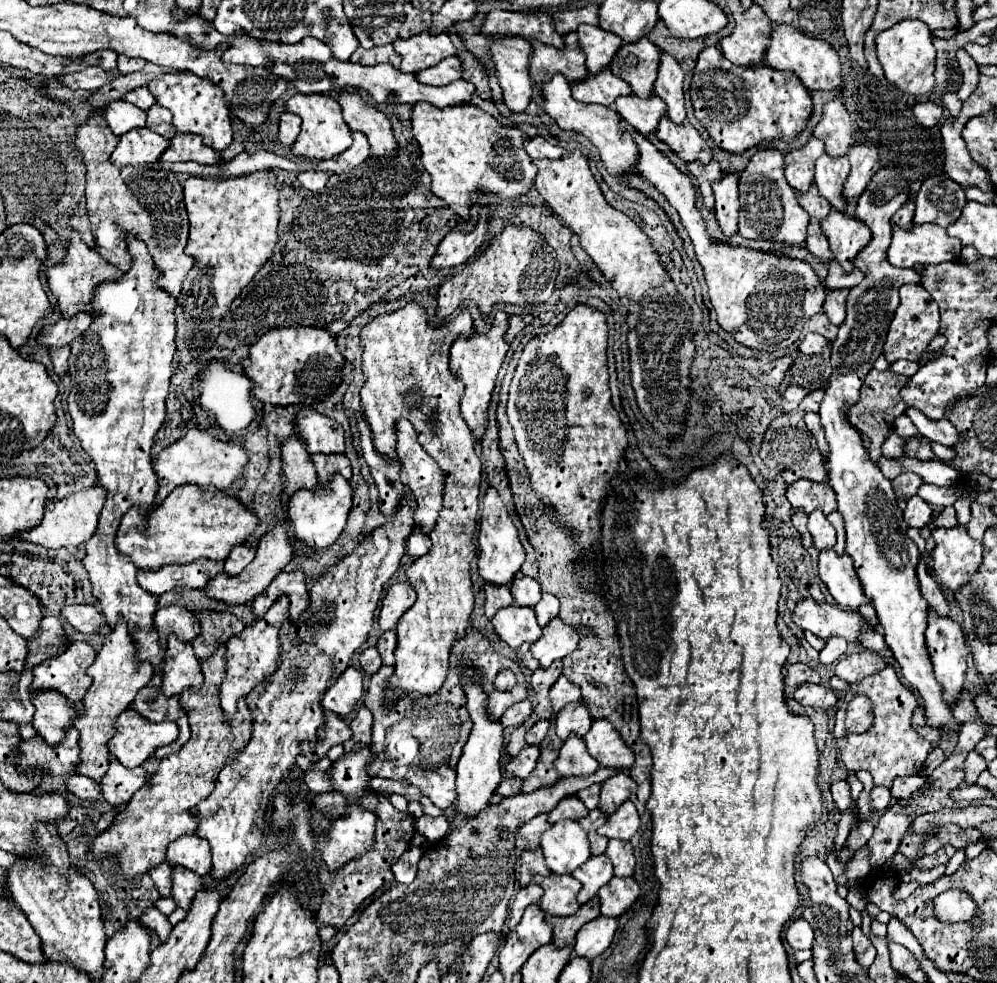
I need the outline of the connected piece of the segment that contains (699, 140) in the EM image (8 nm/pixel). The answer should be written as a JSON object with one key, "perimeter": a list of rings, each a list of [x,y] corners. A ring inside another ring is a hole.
{"perimeter":[[[666,114],[660,118],[658,128],[656,128],[656,136],[660,140],[664,140],[670,150],[674,150],[684,162],[692,162],[692,160],[700,160],[704,164],[710,162],[712,158],[712,150],[708,148],[706,140],[698,134],[698,130],[690,124],[690,122],[682,122],[682,124],[674,124]]]}

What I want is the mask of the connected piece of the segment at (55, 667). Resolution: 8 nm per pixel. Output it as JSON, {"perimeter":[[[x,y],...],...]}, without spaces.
{"perimeter":[[[74,640],[58,658],[48,658],[32,668],[34,680],[30,690],[56,690],[70,702],[82,701],[92,682],[86,668],[94,662],[94,658],[96,652],[90,644]]]}

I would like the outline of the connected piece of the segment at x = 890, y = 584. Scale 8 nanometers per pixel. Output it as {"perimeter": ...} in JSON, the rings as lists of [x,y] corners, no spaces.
{"perimeter":[[[882,168],[874,174],[858,198],[856,218],[870,228],[872,240],[854,258],[854,266],[864,272],[864,280],[848,294],[846,318],[838,328],[838,338],[832,342],[832,374],[828,378],[818,414],[822,418],[828,440],[828,484],[834,488],[838,498],[838,512],[842,514],[846,526],[846,552],[854,560],[862,590],[876,608],[878,622],[884,628],[886,644],[898,660],[902,676],[920,692],[924,700],[928,724],[936,728],[952,728],[958,732],[960,726],[956,726],[952,718],[952,708],[942,700],[942,690],[934,678],[932,662],[924,646],[928,604],[920,594],[916,578],[916,566],[920,562],[918,546],[906,534],[908,524],[904,522],[902,510],[896,504],[890,480],[884,478],[878,464],[868,458],[860,430],[848,420],[848,408],[858,404],[864,378],[874,368],[876,358],[882,354],[892,314],[898,308],[898,288],[908,282],[920,282],[920,276],[912,268],[894,268],[886,260],[886,250],[892,236],[890,218],[904,204],[904,198],[908,198],[908,190],[910,184],[898,170]]]}

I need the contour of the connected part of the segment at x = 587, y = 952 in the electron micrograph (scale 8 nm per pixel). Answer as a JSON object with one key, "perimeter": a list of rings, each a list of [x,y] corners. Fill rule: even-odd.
{"perimeter":[[[598,916],[596,920],[584,924],[576,934],[576,944],[574,944],[576,956],[584,956],[588,960],[600,956],[610,946],[616,928],[618,920],[608,916]]]}

